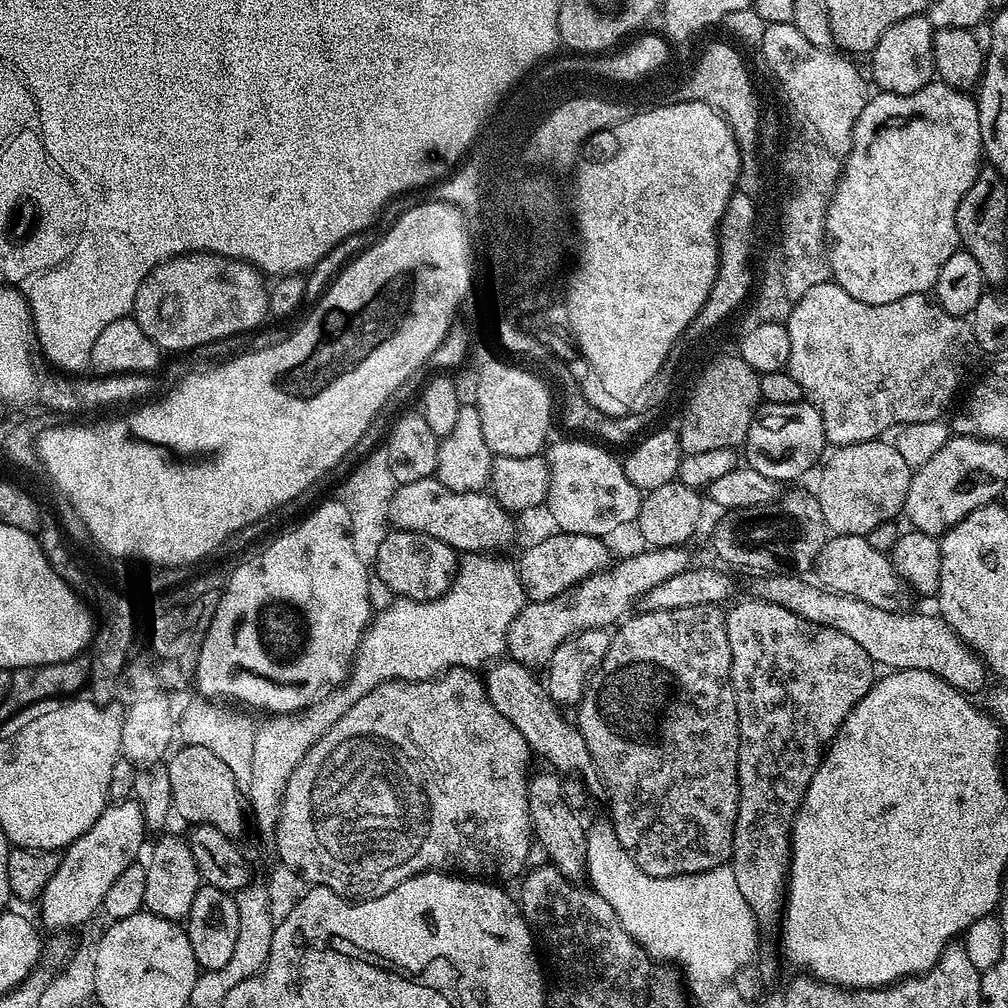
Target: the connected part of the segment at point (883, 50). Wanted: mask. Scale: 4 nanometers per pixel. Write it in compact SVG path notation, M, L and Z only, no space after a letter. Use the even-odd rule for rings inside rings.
M921 14L894 22L894 26L890 26L890 30L886 30L882 38L878 38L878 46L872 48L870 59L872 59L872 76L877 84L875 87L879 91L905 96L933 83L936 71L932 49L933 31L927 15Z

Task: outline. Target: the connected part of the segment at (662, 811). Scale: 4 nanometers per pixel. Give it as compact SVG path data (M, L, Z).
M715 604L686 606L678 610L641 611L640 616L632 614L611 633L612 641L597 666L578 707L575 709L574 723L592 755L595 771L604 779L608 791L608 808L612 829L618 834L618 842L630 854L630 858L646 874L651 876L689 876L695 872L705 872L725 867L732 859L734 826L740 801L738 786L738 750L740 749L740 727L736 713L736 695L732 689L732 655L726 634L726 612Z

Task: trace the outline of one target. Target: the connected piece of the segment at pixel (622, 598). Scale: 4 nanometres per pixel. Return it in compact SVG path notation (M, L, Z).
M683 547L644 551L648 552L628 556L617 564L615 561L611 566L586 578L581 584L575 584L570 591L562 593L561 596L525 603L518 618L510 622L507 655L529 666L547 665L548 659L552 657L554 650L558 650L563 640L569 640L579 632L591 628L607 629L608 624L615 625L623 621L633 611L634 605L646 593L654 590L654 586L666 582L674 574L683 572L690 564Z

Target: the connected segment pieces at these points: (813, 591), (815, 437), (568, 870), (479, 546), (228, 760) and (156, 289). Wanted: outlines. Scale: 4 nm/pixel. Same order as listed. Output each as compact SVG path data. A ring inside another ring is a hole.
M768 574L756 584L755 595L767 604L782 606L782 610L790 610L790 614L798 614L806 618L806 622L814 622L818 626L826 626L838 630L838 634L846 634L866 650L866 654L877 665L885 664L888 670L926 670L938 678L945 680L950 686L954 686L959 692L973 694L984 684L986 677L986 665L977 653L972 651L969 644L964 642L951 626L944 621L943 616L928 612L891 612L890 610L878 610L878 606L870 606L853 596L844 596L841 592L829 592L827 588L800 574Z
M811 402L799 404L761 403L756 417L750 422L748 436L742 445L742 452L748 455L747 467L766 474L766 478L789 482L796 480L803 472L817 467L816 459L820 451L826 448L824 423L820 411ZM816 464L816 465L815 465Z
M552 772L536 773L529 779L527 788L527 812L530 814L535 841L548 854L549 863L564 877L579 881L586 872L587 829L579 819L579 813L565 802L562 780Z
M435 478L399 485L389 502L387 519L393 529L402 532L421 532L430 538L438 538L460 554L496 554L499 553L499 548L508 548L516 540L513 513L506 511L487 491L455 492Z
M197 696L188 707L181 709L177 719L177 733L183 745L203 746L211 750L234 774L234 784L242 796L247 796L251 787L251 767L254 758L255 721L230 710L214 706L209 699Z
M189 252L164 261L148 273L136 292L131 315L157 348L165 353L184 352L187 348L196 348L199 344L208 344L211 340L220 340L223 336L258 327L260 318L265 317L267 311L268 291L265 277L245 261L230 260L227 256L210 252Z

